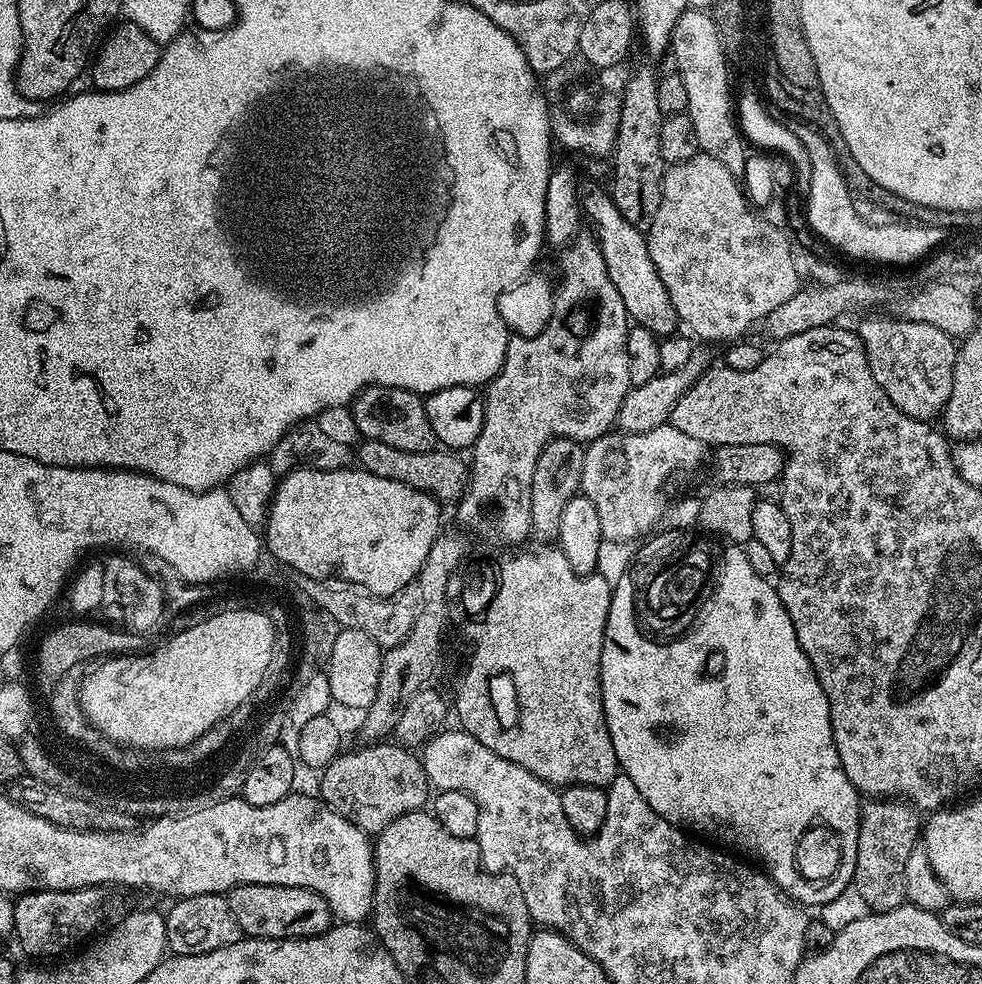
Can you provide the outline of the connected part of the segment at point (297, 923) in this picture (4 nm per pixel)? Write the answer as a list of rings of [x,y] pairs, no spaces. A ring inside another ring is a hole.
[[[243,884],[227,893],[230,914],[238,922],[245,937],[258,940],[301,940],[307,936],[321,936],[333,927],[334,917],[327,902],[309,888]]]

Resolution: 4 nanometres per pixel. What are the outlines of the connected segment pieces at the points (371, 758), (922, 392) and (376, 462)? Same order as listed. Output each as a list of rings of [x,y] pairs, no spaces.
[[[372,742],[357,752],[341,751],[319,773],[318,796],[327,807],[358,826],[363,832],[379,834],[394,818],[419,812],[429,803],[430,785],[423,759],[396,742]]]
[[[876,316],[861,322],[858,335],[870,362],[870,374],[874,374],[874,382],[882,386],[886,398],[890,398],[890,402],[910,418],[935,421],[935,416],[937,419],[943,413],[954,386],[957,341],[938,330],[938,326],[926,322],[899,318],[879,320]]]
[[[363,439],[355,447],[354,456],[357,465],[378,478],[387,478],[390,481],[402,482],[412,489],[428,492],[439,501],[457,499],[464,490],[464,481],[468,476],[468,466],[456,456],[455,453],[442,450],[430,452],[412,452],[398,450],[397,447],[388,446],[380,440]]]

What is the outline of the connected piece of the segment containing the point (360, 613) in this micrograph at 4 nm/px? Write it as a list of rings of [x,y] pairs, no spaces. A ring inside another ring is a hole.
[[[306,576],[304,581],[298,585],[298,588],[303,595],[310,597],[317,606],[323,608],[325,614],[335,620],[340,628],[357,628],[366,634],[370,634],[370,638],[374,638],[374,642],[378,642],[381,650],[387,650],[401,644],[410,634],[410,630],[416,621],[416,615],[420,613],[420,586],[416,582],[407,584],[395,596],[374,596],[370,590],[366,590],[366,586],[358,586],[354,582],[339,578],[314,581]]]

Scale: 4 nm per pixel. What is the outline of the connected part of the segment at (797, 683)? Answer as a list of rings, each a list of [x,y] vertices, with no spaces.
[[[732,546],[725,548],[728,549],[722,552],[718,560],[714,594],[708,599],[708,607],[699,617],[698,623],[682,642],[672,642],[670,646],[656,648],[656,644],[644,644],[644,640],[636,636],[636,628],[632,628],[628,620],[614,620],[609,616],[606,618],[600,655],[600,689],[606,726],[614,742],[614,754],[619,771],[628,776],[630,782],[634,782],[634,786],[638,786],[638,794],[646,798],[650,810],[654,810],[662,818],[666,818],[666,822],[676,825],[681,830],[687,830],[692,834],[703,832],[709,836],[706,837],[709,841],[725,849],[735,850],[737,853],[745,852],[740,853],[745,857],[753,856],[748,858],[762,866],[763,871],[772,877],[772,881],[785,896],[801,906],[809,906],[808,904],[819,906],[830,902],[830,898],[842,894],[842,890],[851,885],[851,873],[858,854],[862,796],[842,770],[842,762],[838,758],[838,750],[832,737],[828,699],[814,674],[810,658],[806,658],[798,642],[798,634],[794,634],[790,614],[786,614],[782,606],[779,591],[768,592],[769,581],[754,574],[754,566],[750,566],[750,558],[746,558],[742,550]]]

